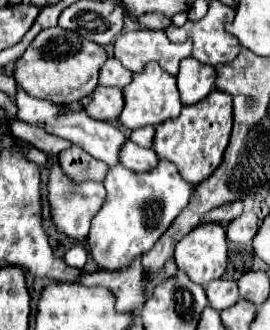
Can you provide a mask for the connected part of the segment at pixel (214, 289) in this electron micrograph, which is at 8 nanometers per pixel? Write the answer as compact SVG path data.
M232 279L210 281L210 285L206 287L206 295L208 295L210 307L214 307L216 311L224 311L224 309L232 307L240 297L238 285Z

